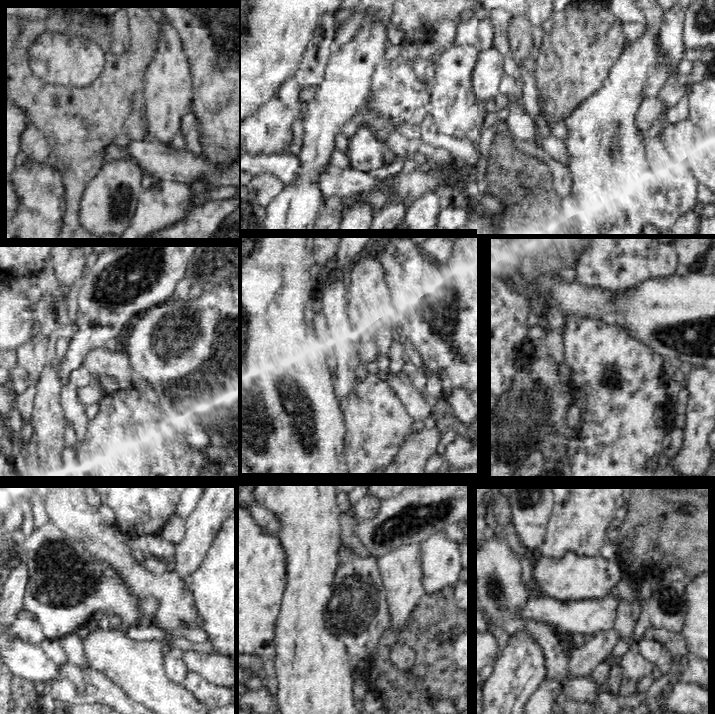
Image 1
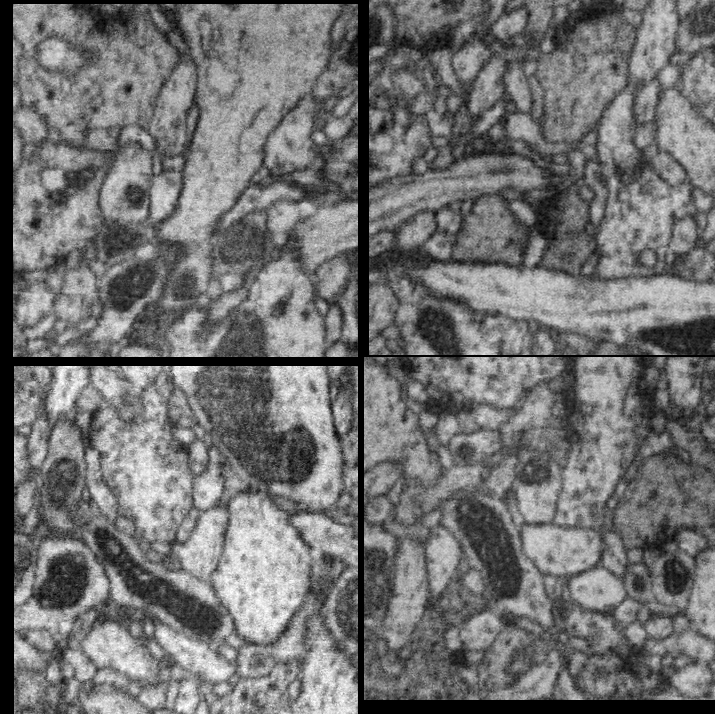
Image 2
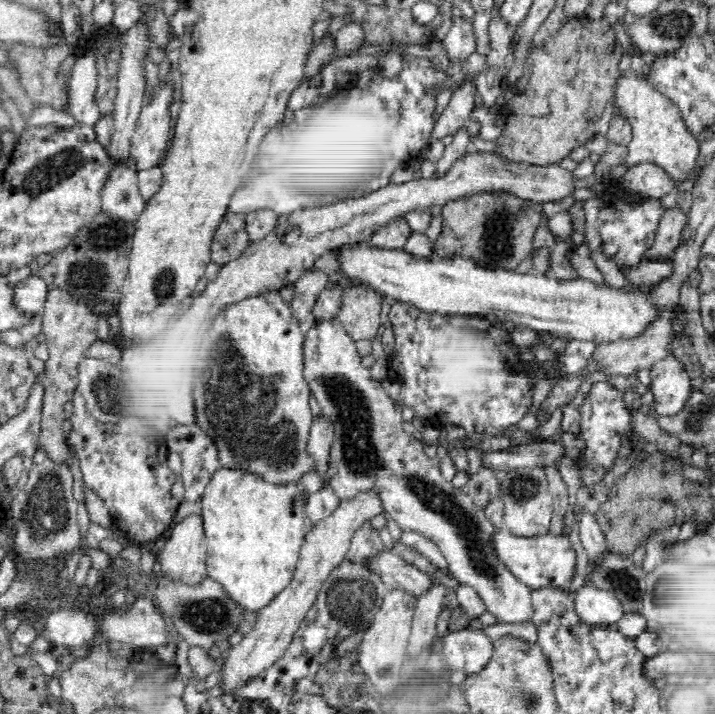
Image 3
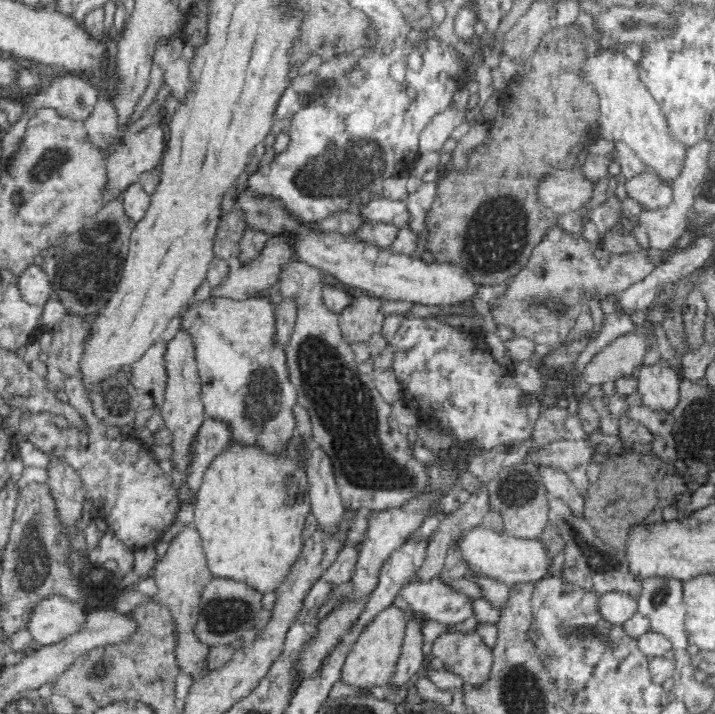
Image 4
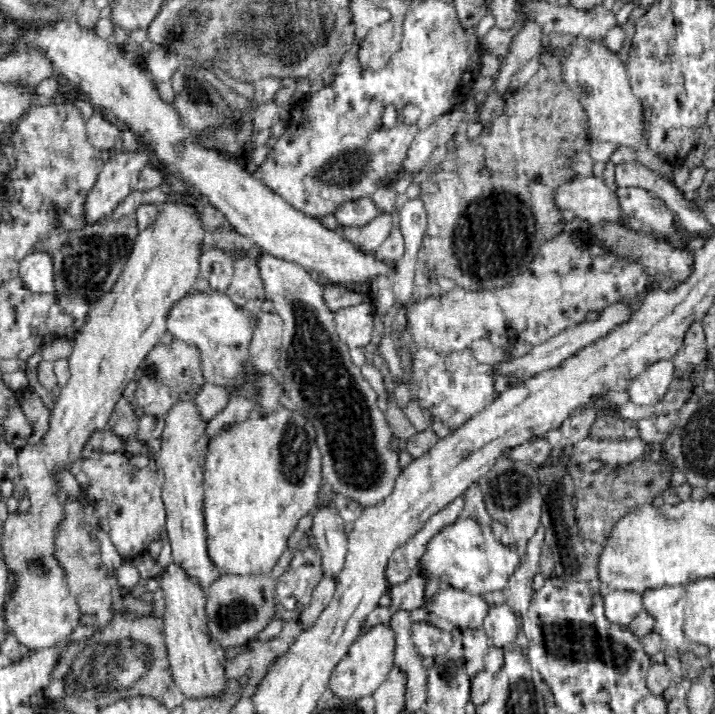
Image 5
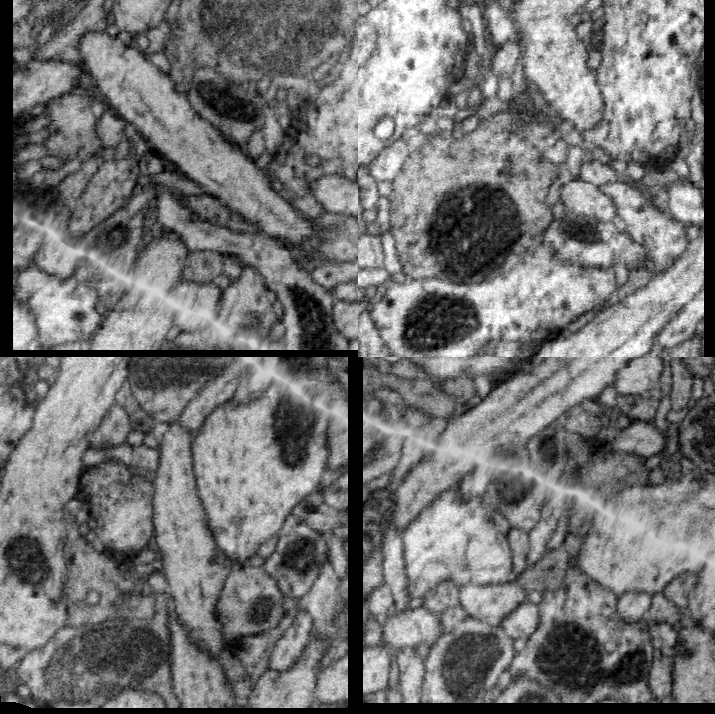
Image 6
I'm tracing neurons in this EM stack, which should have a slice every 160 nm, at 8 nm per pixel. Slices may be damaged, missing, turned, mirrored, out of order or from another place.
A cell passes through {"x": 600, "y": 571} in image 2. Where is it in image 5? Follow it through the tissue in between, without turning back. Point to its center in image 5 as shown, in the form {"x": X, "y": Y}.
{"x": 621, "y": 606}

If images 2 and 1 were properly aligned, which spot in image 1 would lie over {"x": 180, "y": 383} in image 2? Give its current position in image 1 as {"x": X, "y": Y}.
{"x": 161, "y": 387}

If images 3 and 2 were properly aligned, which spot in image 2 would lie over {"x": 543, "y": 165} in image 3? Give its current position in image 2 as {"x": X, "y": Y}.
{"x": 554, "y": 162}

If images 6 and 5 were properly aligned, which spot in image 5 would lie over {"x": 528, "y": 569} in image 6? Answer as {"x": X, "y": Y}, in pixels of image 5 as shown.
{"x": 519, "y": 579}

